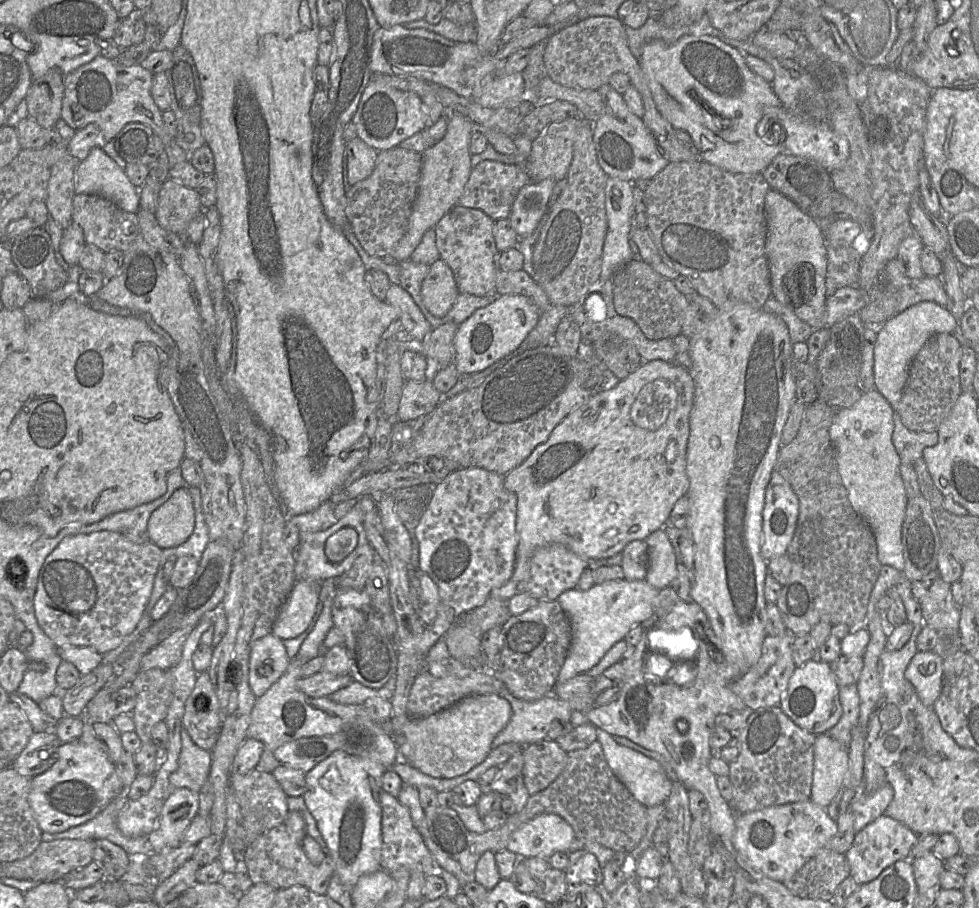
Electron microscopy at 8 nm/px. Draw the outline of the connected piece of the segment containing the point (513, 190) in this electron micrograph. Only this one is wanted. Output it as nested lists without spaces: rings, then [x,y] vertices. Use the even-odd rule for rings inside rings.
[[[484,160],[472,167],[458,204],[468,208],[479,209],[494,221],[500,218],[508,218],[519,190],[530,181],[525,169],[517,164]]]

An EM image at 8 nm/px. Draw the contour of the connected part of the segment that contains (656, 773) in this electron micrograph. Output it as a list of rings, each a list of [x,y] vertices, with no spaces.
[[[602,729],[597,730],[597,740],[602,746],[605,759],[611,771],[633,797],[645,807],[663,804],[670,795],[673,777],[670,777],[663,766],[656,760],[631,748],[617,744],[614,739],[616,737]]]

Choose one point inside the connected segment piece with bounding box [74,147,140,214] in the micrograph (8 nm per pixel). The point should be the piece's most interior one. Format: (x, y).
(99, 174)

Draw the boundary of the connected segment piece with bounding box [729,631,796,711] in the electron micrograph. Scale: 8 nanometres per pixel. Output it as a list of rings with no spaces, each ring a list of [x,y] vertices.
[[[787,631],[784,635],[767,635],[763,641],[762,654],[749,672],[729,683],[729,688],[739,696],[747,707],[758,710],[764,707],[779,706],[782,694],[787,690],[789,680],[796,669],[792,656],[792,644],[795,636]]]

